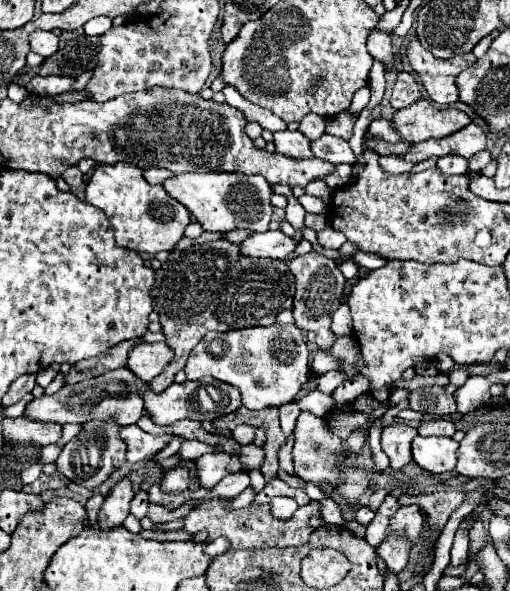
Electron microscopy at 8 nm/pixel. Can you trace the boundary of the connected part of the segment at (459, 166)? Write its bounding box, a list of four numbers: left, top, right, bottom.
[437,154,469,176]

